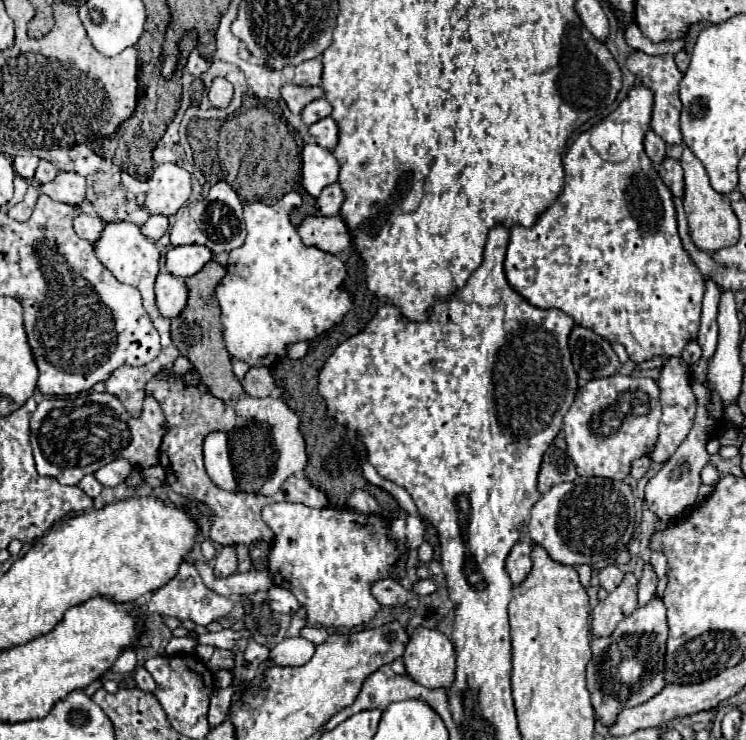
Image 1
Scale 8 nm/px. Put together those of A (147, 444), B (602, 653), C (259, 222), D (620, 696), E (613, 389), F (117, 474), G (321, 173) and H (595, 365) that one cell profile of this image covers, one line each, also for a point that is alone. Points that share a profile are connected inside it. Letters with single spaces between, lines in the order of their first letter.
A
B D
C
E
F
G
H

